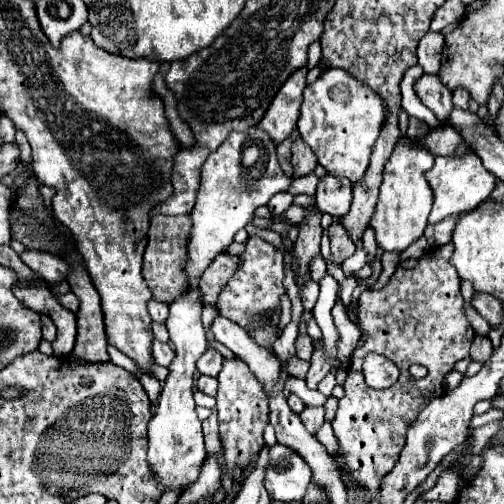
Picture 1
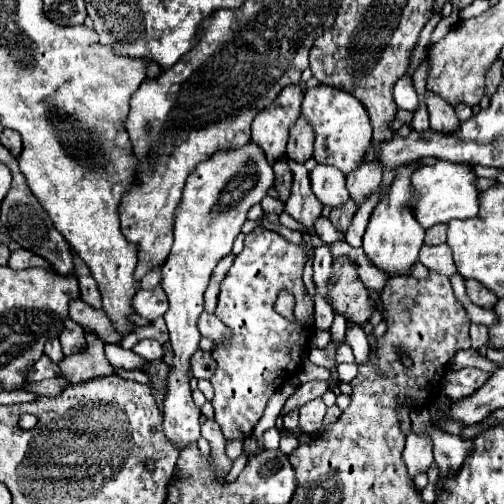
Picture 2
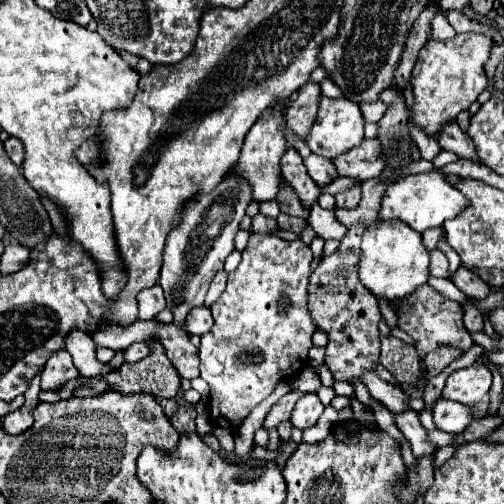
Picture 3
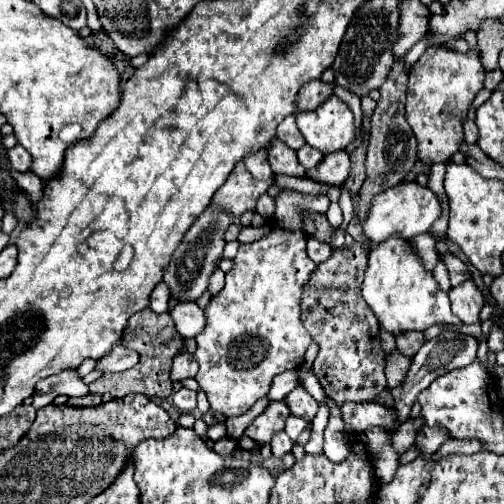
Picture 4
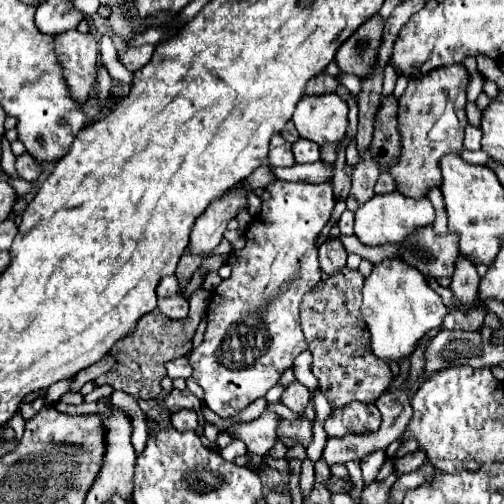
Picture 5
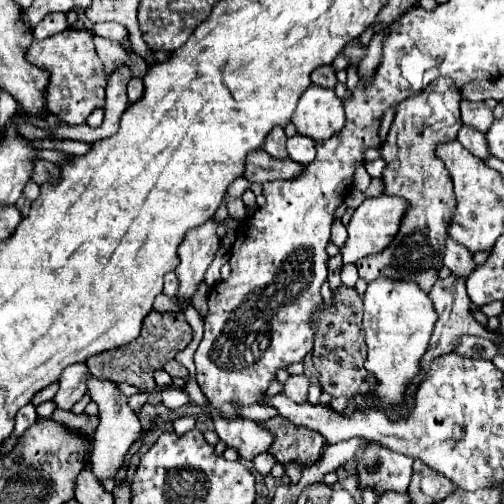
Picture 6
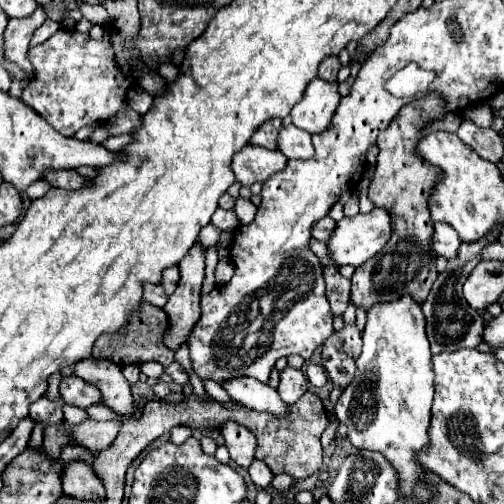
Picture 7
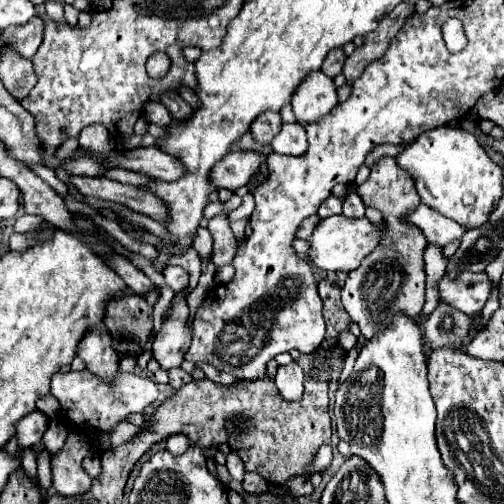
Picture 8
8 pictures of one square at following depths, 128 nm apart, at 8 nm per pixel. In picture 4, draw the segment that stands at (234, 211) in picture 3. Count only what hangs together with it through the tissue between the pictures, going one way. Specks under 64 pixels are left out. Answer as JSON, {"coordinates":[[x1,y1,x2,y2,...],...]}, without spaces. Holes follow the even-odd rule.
{"coordinates":[[206,208,200,218,194,222,194,226,186,232,182,244,174,252,170,266,164,272,164,282,170,286,172,296,176,296,180,302,192,302,196,300,208,286,208,278,214,272,214,262,224,250,224,232,230,224,238,222,238,218,232,220,226,212,216,212,216,208]]}

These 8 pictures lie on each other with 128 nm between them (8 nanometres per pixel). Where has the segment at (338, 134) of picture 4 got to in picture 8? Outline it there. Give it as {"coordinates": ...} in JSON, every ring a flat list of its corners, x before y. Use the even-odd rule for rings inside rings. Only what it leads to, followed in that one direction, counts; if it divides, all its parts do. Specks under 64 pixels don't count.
{"coordinates":[[322,70,310,72,292,94,292,110,300,124,312,124,338,104,336,84]]}

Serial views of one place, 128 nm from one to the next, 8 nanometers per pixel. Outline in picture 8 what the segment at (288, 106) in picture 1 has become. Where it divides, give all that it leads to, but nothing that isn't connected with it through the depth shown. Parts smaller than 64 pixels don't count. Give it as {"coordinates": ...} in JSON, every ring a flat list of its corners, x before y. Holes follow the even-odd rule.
{"coordinates":[[180,292,172,302,172,316,162,324,152,344,152,356,162,370,178,368,190,348,190,326,188,326,188,304,186,294]]}

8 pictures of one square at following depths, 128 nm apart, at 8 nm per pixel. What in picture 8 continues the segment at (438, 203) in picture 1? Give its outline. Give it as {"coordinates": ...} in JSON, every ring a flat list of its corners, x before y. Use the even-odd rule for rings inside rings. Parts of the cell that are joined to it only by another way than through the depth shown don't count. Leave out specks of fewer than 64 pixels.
{"coordinates":[[330,216,318,222,312,236,308,238,308,244,310,244,308,258,316,268,326,272,352,272,360,266,362,258,376,248,378,240,380,240,378,230,370,224,368,218]]}

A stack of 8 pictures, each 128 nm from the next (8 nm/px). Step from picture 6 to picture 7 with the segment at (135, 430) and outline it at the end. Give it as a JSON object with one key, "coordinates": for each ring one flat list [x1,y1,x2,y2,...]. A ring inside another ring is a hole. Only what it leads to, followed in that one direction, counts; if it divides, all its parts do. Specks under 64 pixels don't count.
{"coordinates":[[88,356,74,366,74,374,100,388,104,406,120,414,122,424,134,420,134,398,122,368,108,364,108,360,96,360,94,356]]}

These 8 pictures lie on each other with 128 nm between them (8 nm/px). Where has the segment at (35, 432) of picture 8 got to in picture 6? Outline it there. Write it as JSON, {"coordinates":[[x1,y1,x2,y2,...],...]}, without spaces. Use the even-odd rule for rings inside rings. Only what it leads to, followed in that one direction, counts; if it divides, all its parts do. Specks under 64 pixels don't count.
{"coordinates":[[86,364,68,366,60,376,60,388,58,388,56,396,52,398,56,408,70,410,86,394,88,376,90,376,90,372,88,372]]}

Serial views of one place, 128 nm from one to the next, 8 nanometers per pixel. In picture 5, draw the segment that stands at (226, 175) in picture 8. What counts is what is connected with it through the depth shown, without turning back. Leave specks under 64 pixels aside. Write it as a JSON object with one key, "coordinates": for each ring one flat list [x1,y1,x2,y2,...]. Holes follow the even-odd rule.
{"coordinates":[[322,162,294,164,292,168,270,168,270,172,272,176,276,176,276,180,286,182,320,182,334,176,334,168]]}

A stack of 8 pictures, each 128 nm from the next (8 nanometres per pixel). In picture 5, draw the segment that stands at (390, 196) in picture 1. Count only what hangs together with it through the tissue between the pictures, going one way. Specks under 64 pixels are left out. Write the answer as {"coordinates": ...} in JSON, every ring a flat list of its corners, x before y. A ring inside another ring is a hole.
{"coordinates":[[386,258,372,268,372,274,364,282,362,296,360,312,370,330,370,350,386,364,410,356,418,342,432,328,438,328,448,314,442,298,428,286,426,278,398,258]]}

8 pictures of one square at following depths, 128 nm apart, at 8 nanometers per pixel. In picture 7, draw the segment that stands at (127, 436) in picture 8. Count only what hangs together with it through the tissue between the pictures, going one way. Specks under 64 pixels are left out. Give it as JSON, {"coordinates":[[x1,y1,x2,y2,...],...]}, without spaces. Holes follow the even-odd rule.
{"coordinates":[[88,418,86,422,74,428,74,440,78,444,84,444,84,448,92,450,94,454,98,454,116,440,118,432,120,432,118,422,96,422]]}

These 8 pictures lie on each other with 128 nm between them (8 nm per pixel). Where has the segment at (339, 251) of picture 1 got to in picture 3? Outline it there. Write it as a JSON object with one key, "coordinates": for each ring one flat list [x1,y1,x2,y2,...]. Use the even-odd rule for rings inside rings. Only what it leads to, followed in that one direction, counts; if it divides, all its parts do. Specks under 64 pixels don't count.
{"coordinates":[[360,184,356,188,348,188,348,192,342,192,342,194,336,194,336,206,340,208,356,208,360,204]]}

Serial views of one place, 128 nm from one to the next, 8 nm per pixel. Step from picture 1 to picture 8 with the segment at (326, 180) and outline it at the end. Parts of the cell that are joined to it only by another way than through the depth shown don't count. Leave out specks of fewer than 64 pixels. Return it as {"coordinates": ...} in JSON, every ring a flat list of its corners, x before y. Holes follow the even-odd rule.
{"coordinates":[[282,124,282,130,274,136,270,146,276,154,302,156,308,150,304,126,302,124]]}

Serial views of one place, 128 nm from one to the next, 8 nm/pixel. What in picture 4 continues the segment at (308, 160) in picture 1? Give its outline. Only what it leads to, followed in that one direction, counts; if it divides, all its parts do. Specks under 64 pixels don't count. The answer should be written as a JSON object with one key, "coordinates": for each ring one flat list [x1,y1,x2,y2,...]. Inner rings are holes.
{"coordinates":[[310,80,298,92,298,110,302,112,302,110,314,110,314,108,318,108,318,104,322,104,326,98,332,96,334,86,336,84,326,84,322,80]]}

